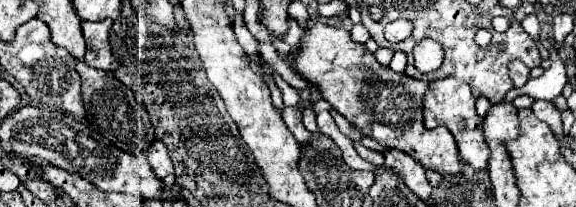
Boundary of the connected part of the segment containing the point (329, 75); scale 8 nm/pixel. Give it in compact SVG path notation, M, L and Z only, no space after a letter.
M308 19L300 47L288 53L288 57L292 59L290 67L316 87L322 99L360 129L362 135L372 137L384 147L408 153L426 169L438 173L460 171L462 163L452 133L444 126L435 129L424 127L422 99L428 91L428 83L408 77L406 73L394 73L390 67L380 65L366 45L352 41L348 29Z

